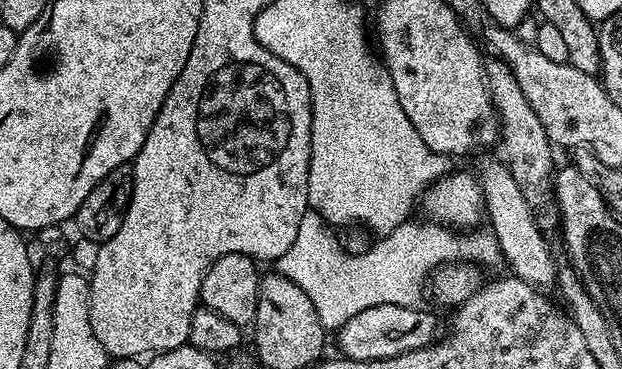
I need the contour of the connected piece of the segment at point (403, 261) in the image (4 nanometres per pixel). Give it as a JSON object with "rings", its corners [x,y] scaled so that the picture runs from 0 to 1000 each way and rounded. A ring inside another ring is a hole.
{"rings":[[[495,569],[489,591],[482,591],[482,623],[476,623],[469,667],[463,667],[463,678],[457,678],[453,696],[444,707],[445,734],[495,797],[519,889],[542,894],[548,878],[559,873],[559,862],[566,862],[566,851],[579,851],[579,840],[592,840],[592,829],[674,832],[680,821],[682,772],[698,745],[699,726],[712,715],[754,710],[777,721],[802,713],[801,656],[786,626],[738,634],[696,602],[666,604],[637,612],[637,623],[603,648],[603,661],[577,694],[556,694],[548,656],[534,631],[524,629],[531,623],[518,583]]]}

